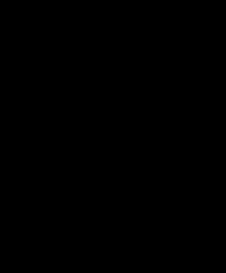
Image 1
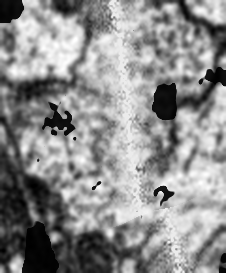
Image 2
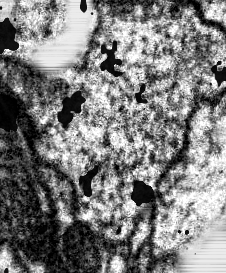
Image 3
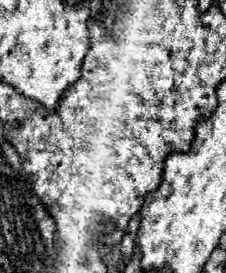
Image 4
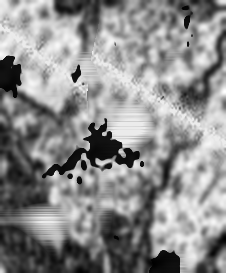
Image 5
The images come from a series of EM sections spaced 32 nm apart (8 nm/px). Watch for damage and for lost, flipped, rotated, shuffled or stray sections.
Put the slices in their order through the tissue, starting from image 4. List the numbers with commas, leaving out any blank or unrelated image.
4, 5, 2, 3

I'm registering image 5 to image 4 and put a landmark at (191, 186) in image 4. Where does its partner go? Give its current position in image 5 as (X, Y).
(196, 183)

